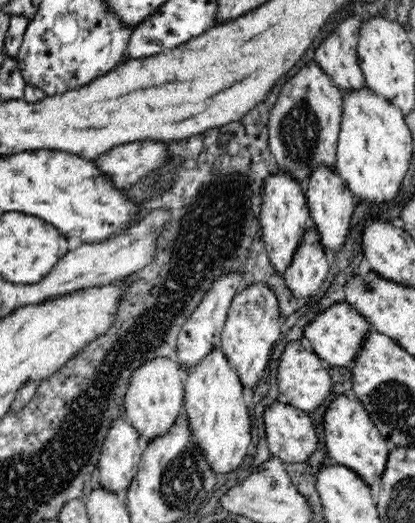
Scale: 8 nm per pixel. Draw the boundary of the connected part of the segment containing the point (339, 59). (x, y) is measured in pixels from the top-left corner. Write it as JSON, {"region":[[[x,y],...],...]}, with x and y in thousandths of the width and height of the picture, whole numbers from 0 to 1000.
{"region":[[[831,31],[759,98],[757,117],[814,166],[824,187],[834,178],[880,166],[860,109],[860,80],[872,36]]]}

